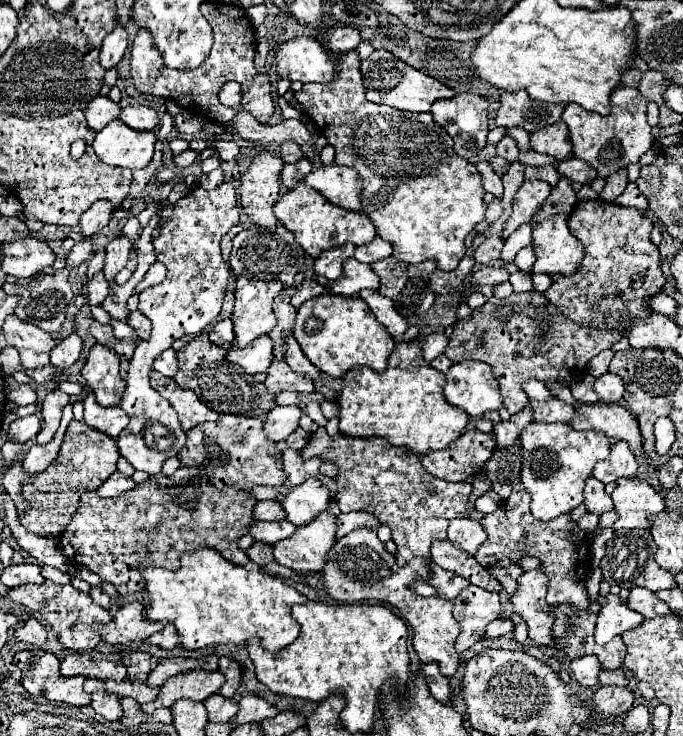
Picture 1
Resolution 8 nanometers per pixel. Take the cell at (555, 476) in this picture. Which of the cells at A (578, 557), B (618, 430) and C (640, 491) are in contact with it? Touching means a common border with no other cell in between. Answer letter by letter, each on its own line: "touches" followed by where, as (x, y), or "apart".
A: touches (530, 508)
B: touches (592, 429)
C: apart

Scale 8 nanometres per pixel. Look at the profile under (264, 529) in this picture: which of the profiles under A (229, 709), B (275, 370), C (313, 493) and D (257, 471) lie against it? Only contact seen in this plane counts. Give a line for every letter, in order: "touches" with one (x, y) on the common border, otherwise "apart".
A: apart
B: apart
C: touches (291, 523)
D: apart

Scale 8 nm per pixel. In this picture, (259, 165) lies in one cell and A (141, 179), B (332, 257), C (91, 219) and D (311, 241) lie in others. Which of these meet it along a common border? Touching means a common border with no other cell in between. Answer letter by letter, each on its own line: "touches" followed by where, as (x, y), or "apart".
A: apart
B: apart
C: apart
D: touches (273, 211)

